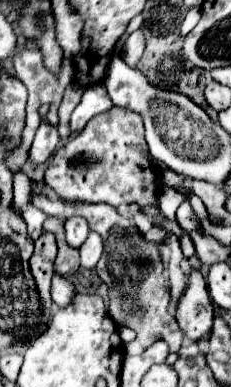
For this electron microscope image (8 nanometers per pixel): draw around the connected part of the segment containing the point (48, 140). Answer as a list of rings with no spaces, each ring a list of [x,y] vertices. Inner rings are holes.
[[[43,118],[43,122],[41,122],[37,134],[35,134],[35,140],[33,140],[33,144],[31,144],[31,150],[29,150],[29,162],[31,162],[33,166],[41,166],[43,162],[47,162],[47,160],[53,156],[57,144],[59,144],[57,128],[51,126],[51,124]]]

